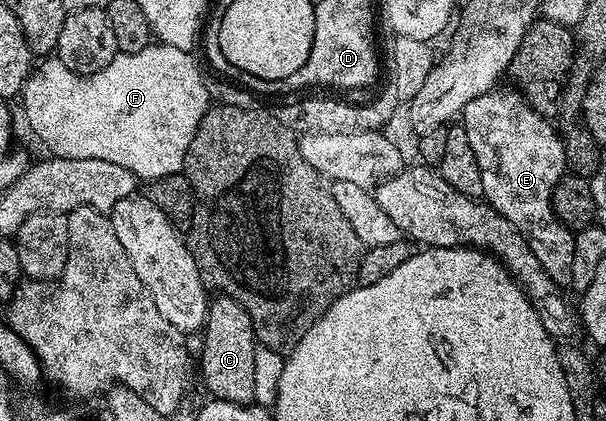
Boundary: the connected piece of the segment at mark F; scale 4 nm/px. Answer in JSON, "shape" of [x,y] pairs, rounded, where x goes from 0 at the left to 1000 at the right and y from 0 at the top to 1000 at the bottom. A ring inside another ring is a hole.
{"shape":[[[252,102],[241,109],[234,121],[226,126],[193,124],[191,138],[168,169],[160,173],[119,173],[116,159],[109,159],[101,145],[91,140],[73,140],[73,145],[58,157],[46,178],[46,195],[41,197],[36,214],[40,230],[40,278],[46,285],[46,297],[79,342],[79,363],[96,373],[114,373],[116,378],[175,378],[175,387],[195,387],[195,397],[208,397],[233,432],[249,435],[267,425],[274,416],[287,416],[299,409],[304,399],[304,371],[287,363],[284,354],[271,354],[271,321],[274,321],[274,297],[277,306],[287,302],[287,278],[290,278],[290,230],[314,230],[314,235],[333,235],[330,226],[330,200],[337,195],[337,173],[330,169],[330,154],[317,138],[318,128],[307,116],[281,112],[269,102]]]}

